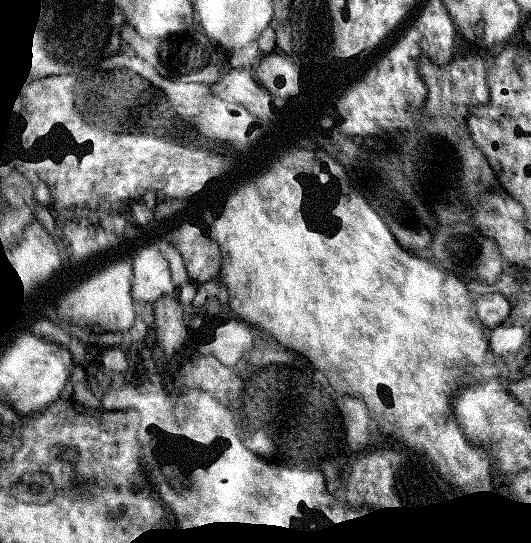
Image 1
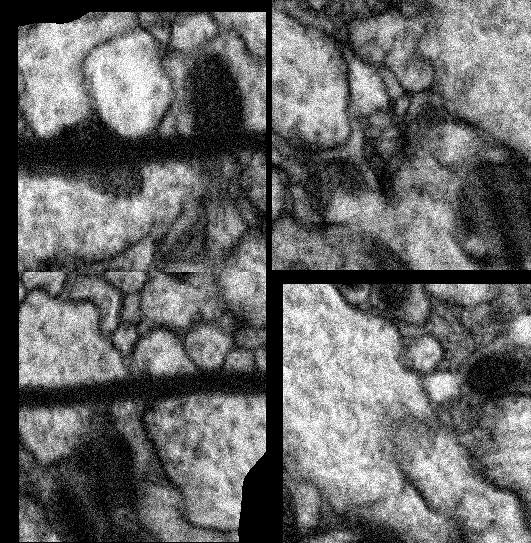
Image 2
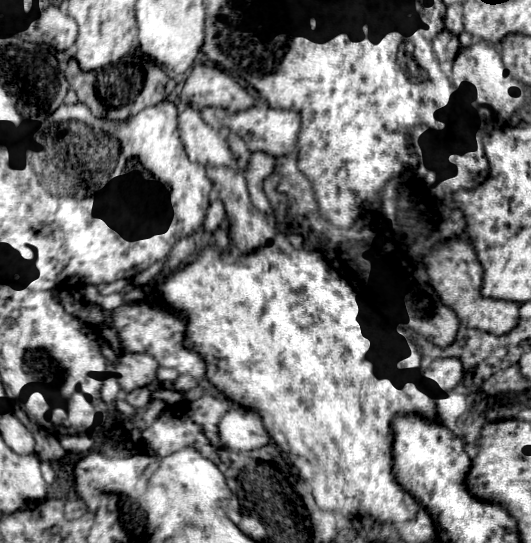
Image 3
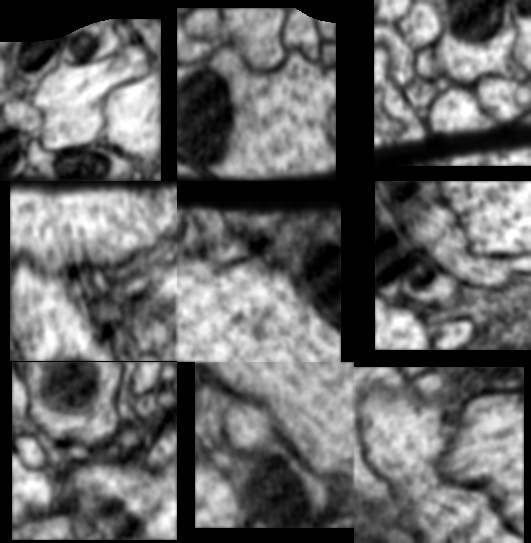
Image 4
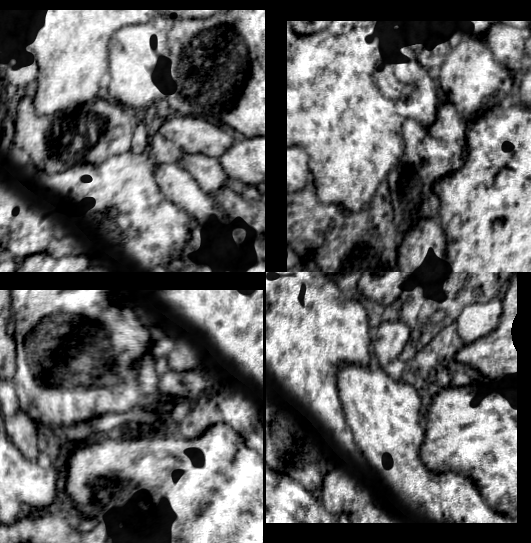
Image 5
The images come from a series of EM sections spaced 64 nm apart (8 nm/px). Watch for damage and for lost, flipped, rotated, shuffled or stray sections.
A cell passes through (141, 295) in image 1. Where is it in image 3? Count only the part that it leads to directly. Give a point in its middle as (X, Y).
(134, 370)

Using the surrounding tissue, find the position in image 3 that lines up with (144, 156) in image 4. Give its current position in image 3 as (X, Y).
(179, 60)

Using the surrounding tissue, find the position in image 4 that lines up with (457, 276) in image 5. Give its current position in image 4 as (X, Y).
(512, 281)

